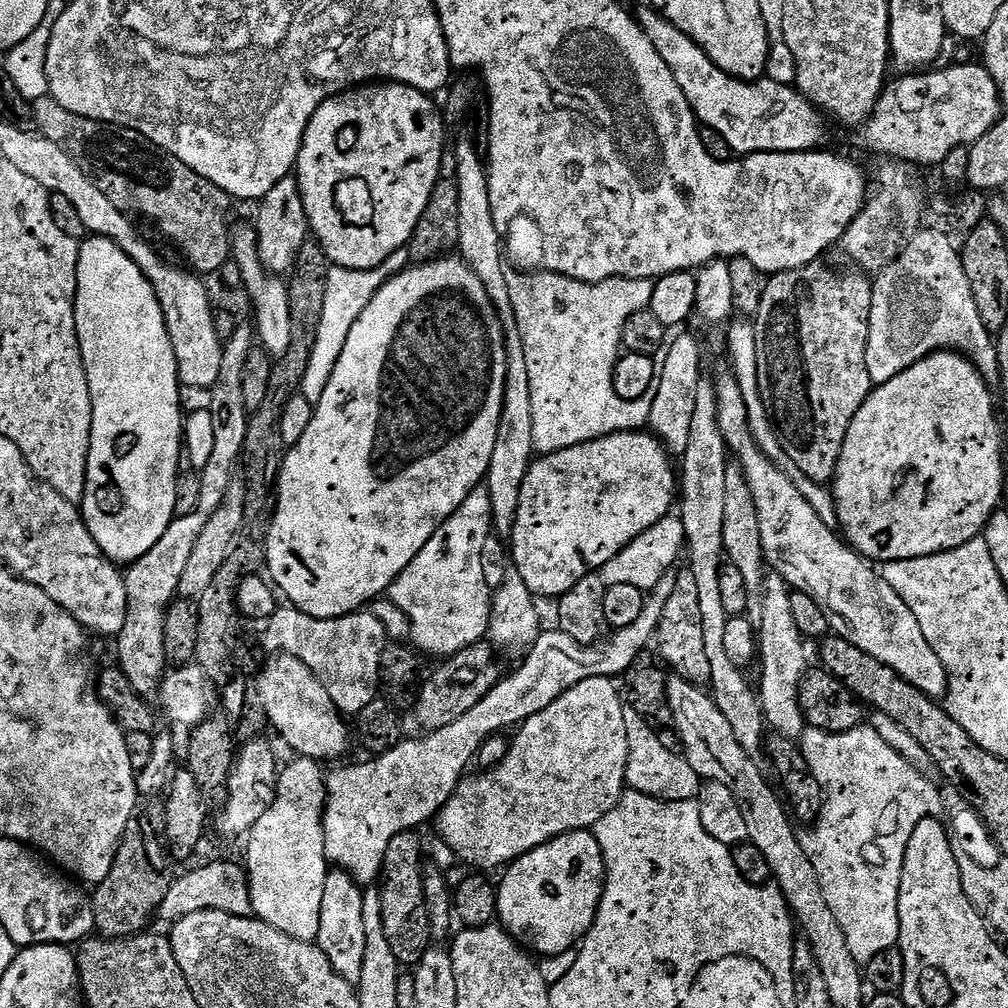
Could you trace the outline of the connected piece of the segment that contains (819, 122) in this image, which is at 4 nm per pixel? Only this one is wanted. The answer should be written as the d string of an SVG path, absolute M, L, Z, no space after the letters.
M651 6L638 12L638 19L646 38L654 42L654 50L662 54L662 62L670 66L674 82L682 86L697 121L722 134L733 153L811 152L823 145L820 143L828 132L825 117L795 87L767 78L749 82L727 76L682 29L675 28Z

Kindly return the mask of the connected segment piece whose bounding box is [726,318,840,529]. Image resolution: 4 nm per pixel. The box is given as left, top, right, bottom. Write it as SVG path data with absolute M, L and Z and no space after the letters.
M736 318L727 325L726 331L728 331L728 360L732 363L730 372L731 375L736 377L738 390L742 390L742 399L746 401L748 425L754 434L754 440L758 442L762 454L766 454L766 458L770 458L777 464L792 479L794 486L798 486L802 498L806 498L806 502L810 502L810 506L817 511L818 518L822 518L822 522L826 522L826 526L839 529L840 519L836 513L836 499L832 496L831 491L825 485L806 478L806 474L802 474L802 470L798 470L798 466L794 466L794 458L790 458L790 454L786 454L786 450L780 441L780 433L776 431L776 426L772 423L772 415L768 413L768 407L760 393L758 338L756 337L755 323L748 318Z

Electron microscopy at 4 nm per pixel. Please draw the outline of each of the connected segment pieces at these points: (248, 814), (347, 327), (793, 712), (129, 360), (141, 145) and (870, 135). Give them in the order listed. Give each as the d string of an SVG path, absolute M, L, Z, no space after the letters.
M267 739L251 740L249 744L239 749L236 763L232 765L232 772L228 775L224 809L220 817L215 817L214 828L221 832L226 839L232 840L235 836L247 837L253 826L266 814L276 797L276 782L278 779L278 763L276 764L276 752L267 744Z
M411 247L399 248L386 262L382 262L377 268L370 270L350 270L335 266L328 269L328 281L326 282L326 302L322 306L322 322L318 322L318 338L314 341L314 351L310 353L310 363L306 366L306 375L302 377L302 386L299 395L306 398L315 406L322 398L326 386L330 382L330 374L334 374L334 366L338 366L338 358L342 358L342 346L346 346L346 338L350 338L350 330L354 330L354 322L370 306L374 294L382 290L382 286L391 276L397 276L405 268L413 265L410 255Z
M777 574L765 575L764 595L760 597L758 613L758 662L762 664L758 695L767 727L775 735L799 741L806 732L806 721L800 705L800 683L810 667L810 661L804 649L805 637L801 636L790 607L792 593L793 589L782 577Z
M89 235L81 243L78 254L78 270L76 271L76 333L80 343L82 362L86 370L86 382L90 386L90 398L92 399L92 433L90 434L90 454L88 455L88 469L86 470L86 486L84 487L84 499L82 501L82 515L84 524L90 530L94 542L103 550L104 555L117 566L127 566L134 563L170 526L170 522L176 516L176 477L182 471L182 441L184 439L185 413L180 406L180 375L176 365L174 346L170 342L170 334L166 330L166 322L162 314L162 306L154 294L154 286L138 270L138 266L120 249L110 238L105 236Z
M51 94L31 101L31 106L35 131L50 142L54 142L54 146L66 150L66 154L70 154L70 158L78 162L78 170L82 170L82 174L91 178L94 186L98 186L98 190L102 190L102 194L106 194L106 198L110 198L110 202L114 202L118 210L122 210L125 214L137 212L138 215L145 216L150 223L156 224L157 230L174 247L180 248L181 254L188 259L189 269L200 274L205 274L204 272L216 274L229 263L232 255L233 229L228 228L228 219L232 216L233 197L226 195L218 186L214 186L214 182L202 178L202 174L190 170L186 162L178 162L178 158L174 158L168 151L151 144L141 132L121 128L119 124L86 118L82 114L74 114L66 110L66 106L59 104Z
M983 63L939 68L901 75L901 80L885 87L871 116L859 125L862 147L877 152L880 158L938 166L950 150L976 144L993 128L1002 115L1002 105L998 86Z

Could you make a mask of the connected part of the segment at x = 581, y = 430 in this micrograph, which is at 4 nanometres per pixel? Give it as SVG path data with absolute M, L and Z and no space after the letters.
M512 270L508 272L508 285L510 286L510 306L514 306L514 318L520 328L520 337L526 350L526 366L530 370L530 399L534 401L534 449L540 456L549 456L570 446L585 444L615 432L635 432L643 429L650 418L650 403L639 400L623 400L618 398L614 390L614 370L616 362L622 355L622 326L626 326L626 318L630 314L638 314L648 308L650 298L654 294L654 283L650 280L607 280L597 284L578 282L574 278L566 278L562 274L553 272L526 272Z

